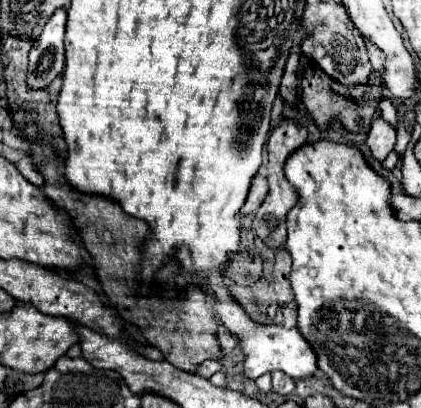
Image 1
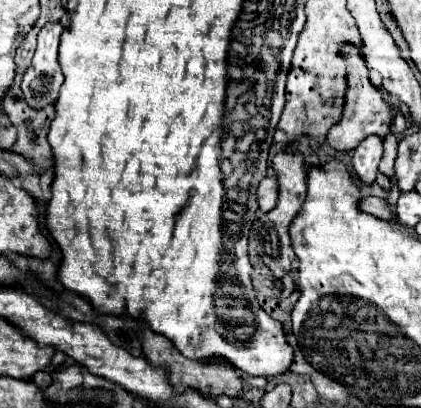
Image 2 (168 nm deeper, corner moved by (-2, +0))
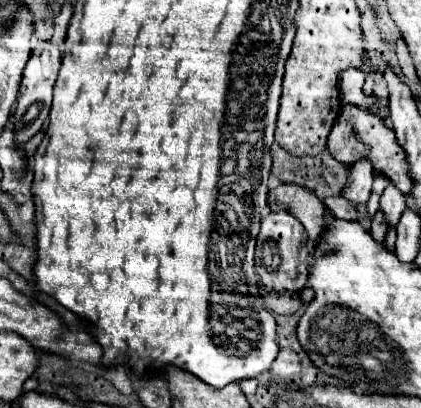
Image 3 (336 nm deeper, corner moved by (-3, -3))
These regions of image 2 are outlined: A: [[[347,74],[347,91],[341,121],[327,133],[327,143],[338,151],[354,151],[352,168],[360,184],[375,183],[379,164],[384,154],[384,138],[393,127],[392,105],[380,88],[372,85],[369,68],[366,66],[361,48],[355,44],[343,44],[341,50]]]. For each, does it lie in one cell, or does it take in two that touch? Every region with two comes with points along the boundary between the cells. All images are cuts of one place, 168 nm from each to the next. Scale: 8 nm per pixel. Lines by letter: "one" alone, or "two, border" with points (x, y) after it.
A: two, border (383, 138), (376, 134), (368, 135), (352, 150)

